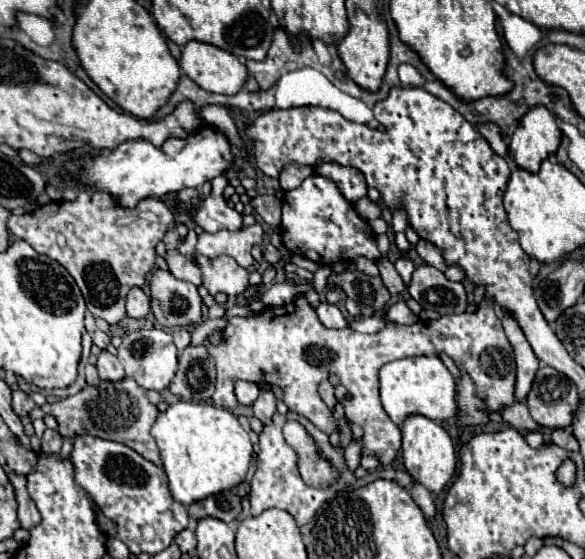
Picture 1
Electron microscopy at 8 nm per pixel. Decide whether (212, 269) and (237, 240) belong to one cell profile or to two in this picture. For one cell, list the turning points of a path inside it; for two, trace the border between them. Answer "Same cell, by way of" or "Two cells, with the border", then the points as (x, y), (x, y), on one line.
Two cells, with the border (196, 262), (197, 255), (202, 255), (209, 259), (228, 255), (241, 267), (246, 268)

